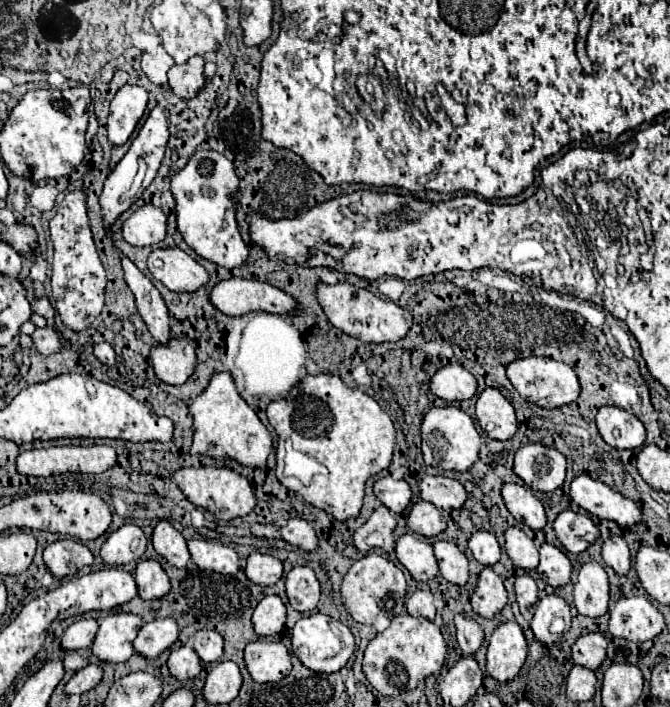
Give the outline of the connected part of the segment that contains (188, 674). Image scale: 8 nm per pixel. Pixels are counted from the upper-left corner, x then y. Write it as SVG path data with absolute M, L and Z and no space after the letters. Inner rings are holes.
M180 646L170 652L168 668L170 668L170 674L176 676L178 680L190 680L202 672L202 662L194 648Z

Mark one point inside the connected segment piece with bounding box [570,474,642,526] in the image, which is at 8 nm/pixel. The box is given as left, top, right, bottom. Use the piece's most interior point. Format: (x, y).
(595, 497)

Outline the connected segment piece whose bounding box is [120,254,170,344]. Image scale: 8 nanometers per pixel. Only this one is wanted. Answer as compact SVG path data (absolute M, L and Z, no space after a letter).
M122 254L120 260L122 260L122 268L124 268L124 280L126 280L126 284L130 286L132 294L136 298L136 306L138 306L142 320L146 322L154 340L160 342L160 344L166 344L170 340L168 308L166 308L160 292L142 274L142 270L138 266L134 266L134 262L128 256Z

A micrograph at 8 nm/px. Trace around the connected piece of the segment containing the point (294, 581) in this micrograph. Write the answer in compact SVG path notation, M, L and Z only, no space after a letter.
M294 566L286 578L288 602L294 610L308 614L318 606L320 600L320 582L312 568Z

